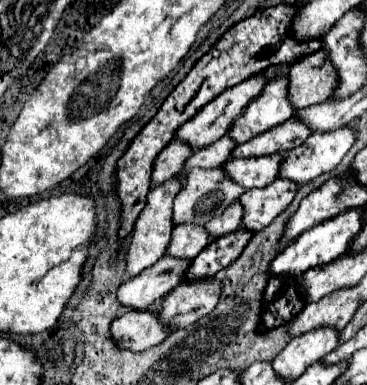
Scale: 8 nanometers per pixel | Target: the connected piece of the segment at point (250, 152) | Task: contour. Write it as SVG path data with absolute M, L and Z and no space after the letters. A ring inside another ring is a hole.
M288 120L252 140L248 140L248 144L242 144L240 148L234 148L230 158L258 158L258 156L266 156L266 154L286 154L294 148L298 148L300 144L304 144L304 140L310 136L312 132L308 132L302 124L296 124L296 120Z

